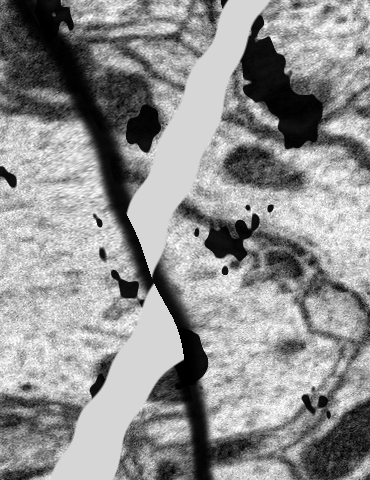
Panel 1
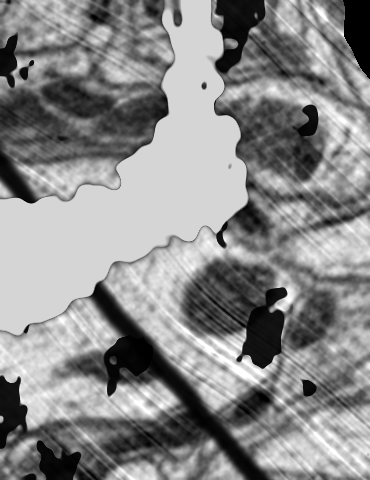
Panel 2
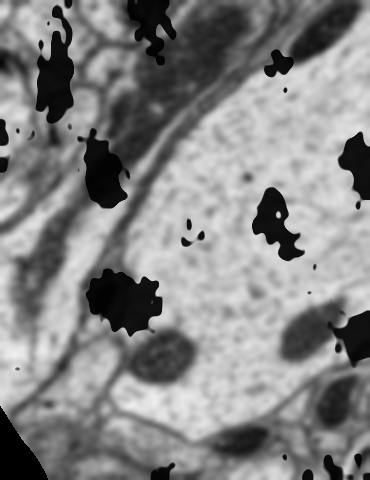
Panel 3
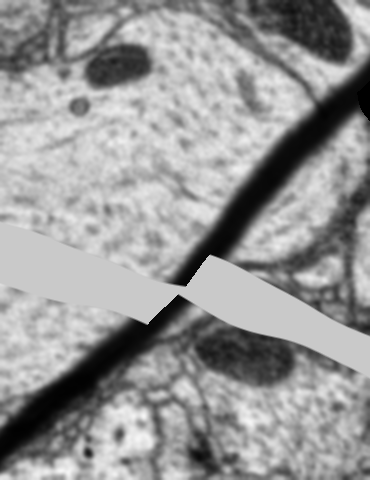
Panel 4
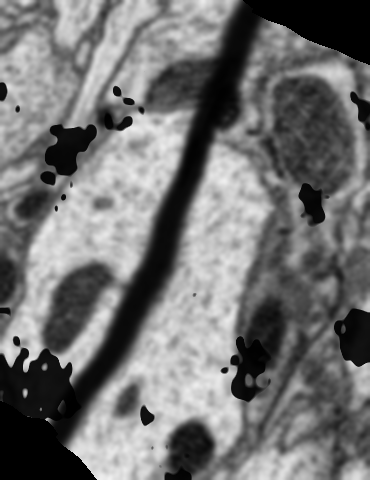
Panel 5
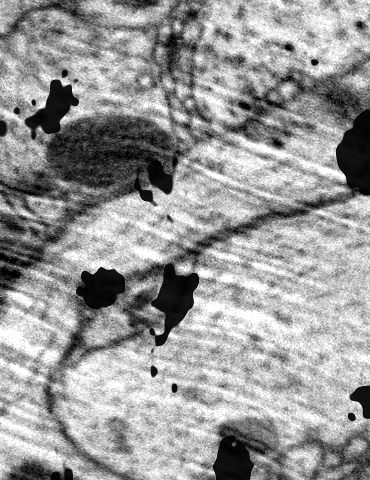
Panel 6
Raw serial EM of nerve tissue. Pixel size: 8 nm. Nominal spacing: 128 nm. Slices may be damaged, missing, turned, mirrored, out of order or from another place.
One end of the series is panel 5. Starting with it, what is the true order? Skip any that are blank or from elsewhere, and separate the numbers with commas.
5, 2, 3, 1, 4, 6

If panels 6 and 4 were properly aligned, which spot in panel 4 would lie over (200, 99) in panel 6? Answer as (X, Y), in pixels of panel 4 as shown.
(150, 395)

